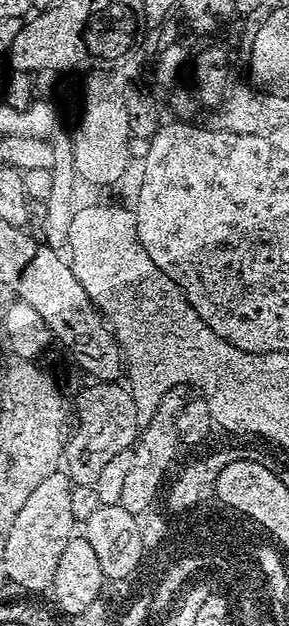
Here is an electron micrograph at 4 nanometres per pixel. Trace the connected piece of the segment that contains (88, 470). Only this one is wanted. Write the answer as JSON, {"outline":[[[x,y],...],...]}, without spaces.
{"outline":[[[91,382],[75,396],[75,429],[70,430],[61,449],[61,468],[66,479],[72,485],[92,487],[105,462],[126,453],[140,432],[141,421],[135,417],[135,399],[130,391],[119,382]]]}

